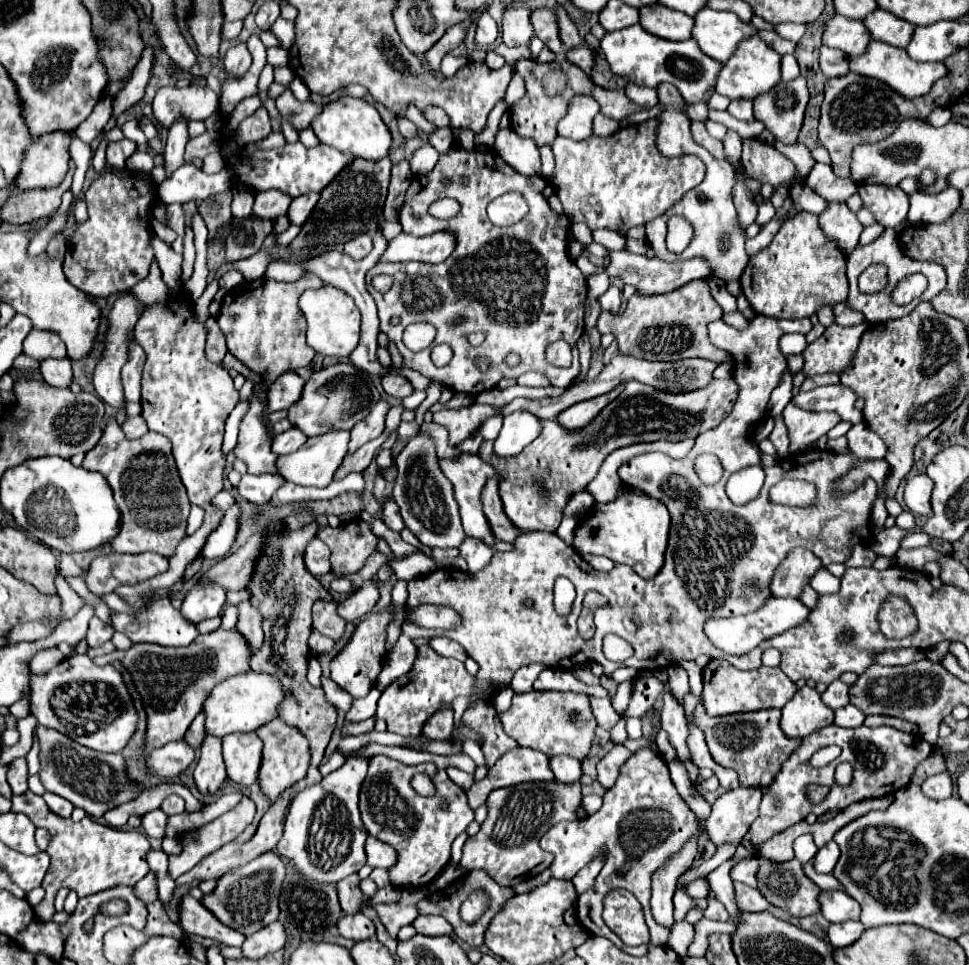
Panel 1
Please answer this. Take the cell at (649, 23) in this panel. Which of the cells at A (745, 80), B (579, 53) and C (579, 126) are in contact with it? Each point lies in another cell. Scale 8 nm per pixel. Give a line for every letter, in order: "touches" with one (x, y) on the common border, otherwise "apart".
A: apart
B: apart
C: apart

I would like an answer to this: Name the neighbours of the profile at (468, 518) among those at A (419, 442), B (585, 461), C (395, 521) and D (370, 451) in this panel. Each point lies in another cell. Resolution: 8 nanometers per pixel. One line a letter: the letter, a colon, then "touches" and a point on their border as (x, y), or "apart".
A: touches (454, 496)
B: touches (491, 465)
C: apart
D: apart

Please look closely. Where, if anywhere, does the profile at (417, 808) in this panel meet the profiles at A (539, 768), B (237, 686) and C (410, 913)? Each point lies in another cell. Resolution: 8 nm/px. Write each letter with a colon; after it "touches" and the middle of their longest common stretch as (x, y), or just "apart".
A: touches (468, 801)
B: apart
C: touches (412, 887)

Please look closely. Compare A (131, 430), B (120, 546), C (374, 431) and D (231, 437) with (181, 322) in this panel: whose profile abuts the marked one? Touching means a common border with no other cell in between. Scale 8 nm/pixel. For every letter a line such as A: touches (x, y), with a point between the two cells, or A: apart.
A: touches (145, 421)
B: touches (175, 462)
C: apart
D: touches (224, 429)

